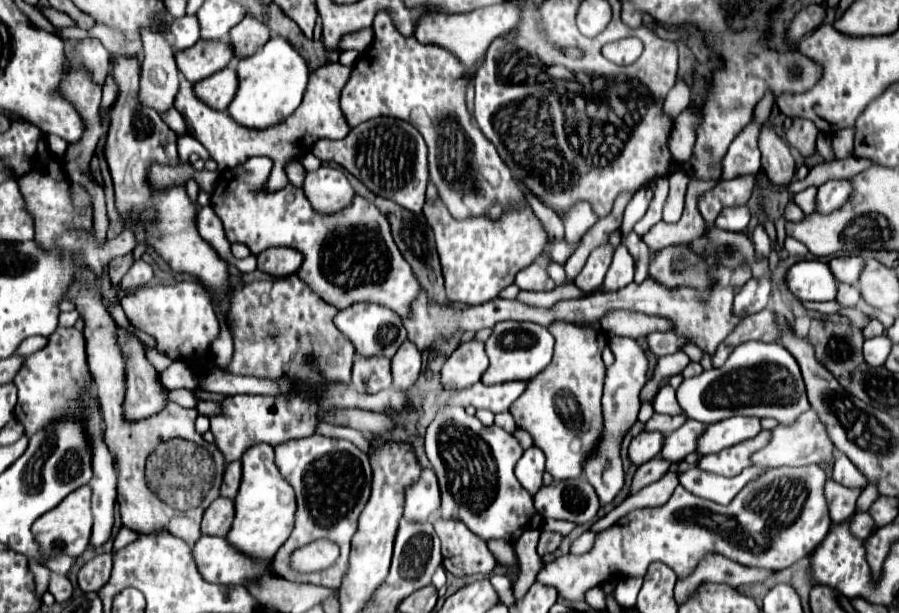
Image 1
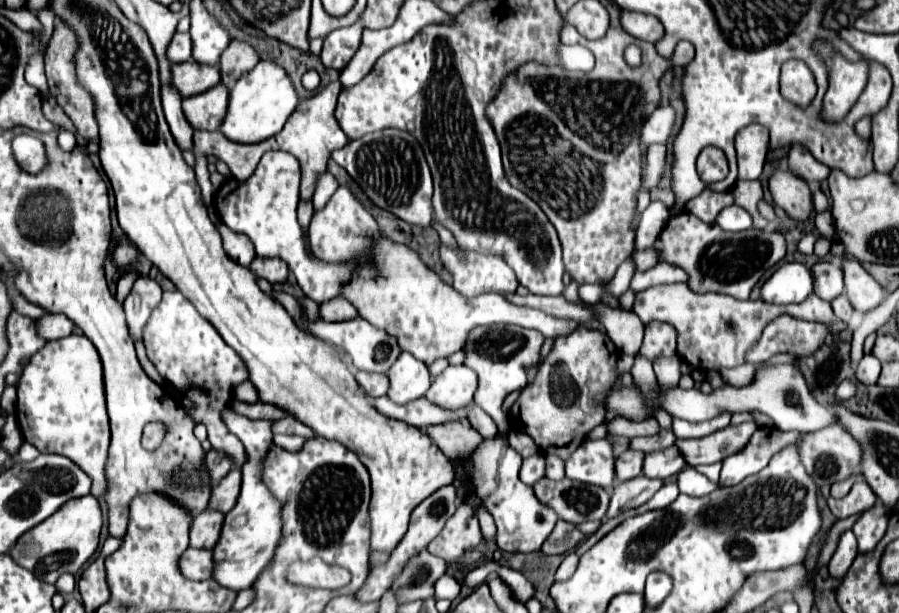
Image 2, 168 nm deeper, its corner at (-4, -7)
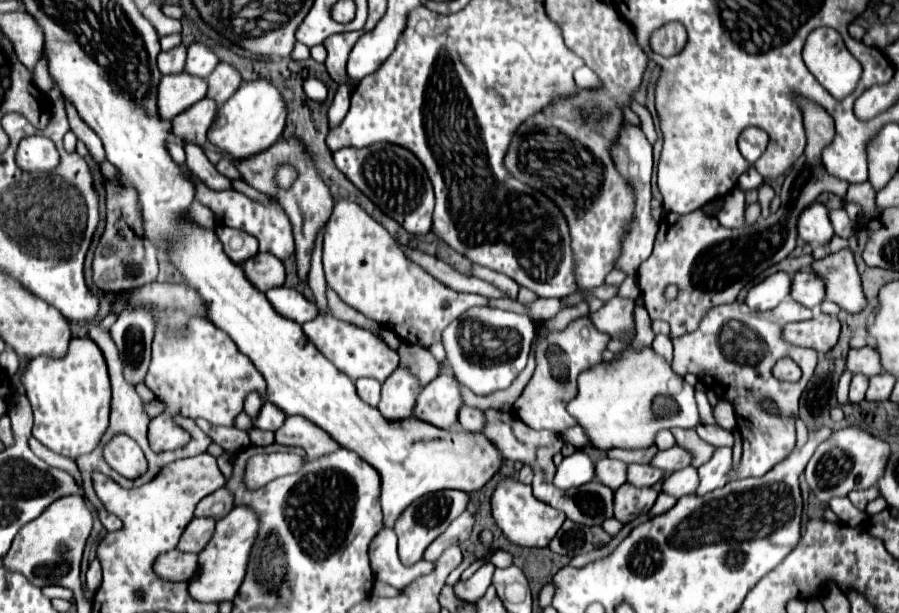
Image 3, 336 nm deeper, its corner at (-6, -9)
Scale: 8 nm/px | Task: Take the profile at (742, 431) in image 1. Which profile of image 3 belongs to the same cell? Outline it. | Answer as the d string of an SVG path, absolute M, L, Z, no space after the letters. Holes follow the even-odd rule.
M674 446L674 448L664 450L664 452L658 450L650 464L656 466L656 468L660 468L660 470L666 472L666 474L672 474L672 472L676 472L676 470L682 470L682 468L690 466L690 454L688 454L684 448Z

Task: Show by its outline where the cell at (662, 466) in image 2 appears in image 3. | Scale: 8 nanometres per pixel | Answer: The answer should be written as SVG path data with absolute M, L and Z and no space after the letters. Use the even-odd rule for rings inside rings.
M632 464L632 466L628 466L628 480L626 480L626 484L632 484L636 488L646 488L646 486L656 484L662 476L664 476L662 470L652 468L648 464L644 464L644 466Z

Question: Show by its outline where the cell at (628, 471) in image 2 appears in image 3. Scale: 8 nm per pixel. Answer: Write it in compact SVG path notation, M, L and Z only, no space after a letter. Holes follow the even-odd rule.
M602 458L596 462L596 480L600 480L604 486L618 490L626 482L626 464L620 460Z

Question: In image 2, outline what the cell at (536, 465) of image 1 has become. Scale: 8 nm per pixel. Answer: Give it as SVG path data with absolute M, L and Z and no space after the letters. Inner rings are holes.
M534 454L524 460L520 470L520 480L524 484L534 486L534 482L538 482L538 478L544 478L544 476L546 476L546 460L542 454Z

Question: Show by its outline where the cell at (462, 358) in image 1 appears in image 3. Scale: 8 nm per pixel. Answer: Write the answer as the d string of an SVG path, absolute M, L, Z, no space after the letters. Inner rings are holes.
M440 374L428 386L422 388L414 416L426 420L438 428L452 428L458 422L458 408L462 398L458 392L458 382L448 374Z

